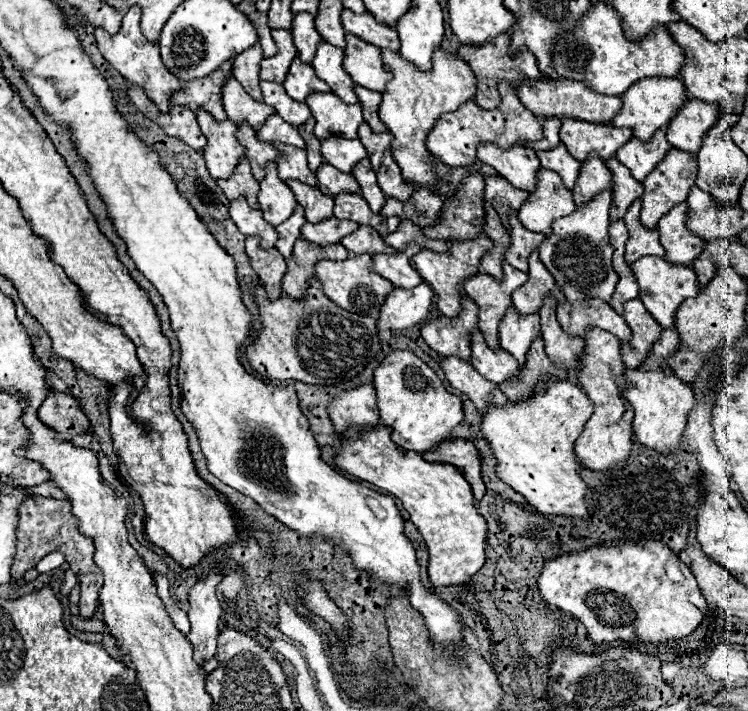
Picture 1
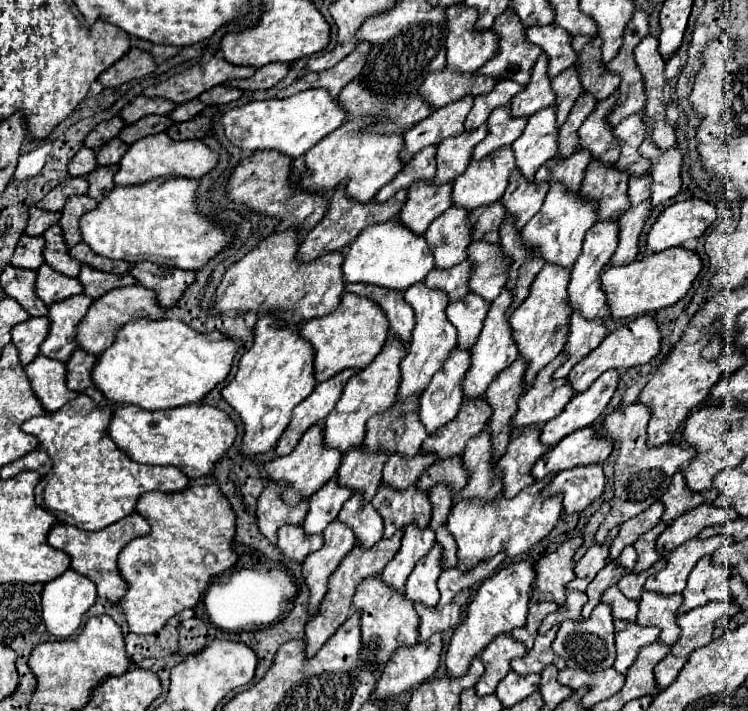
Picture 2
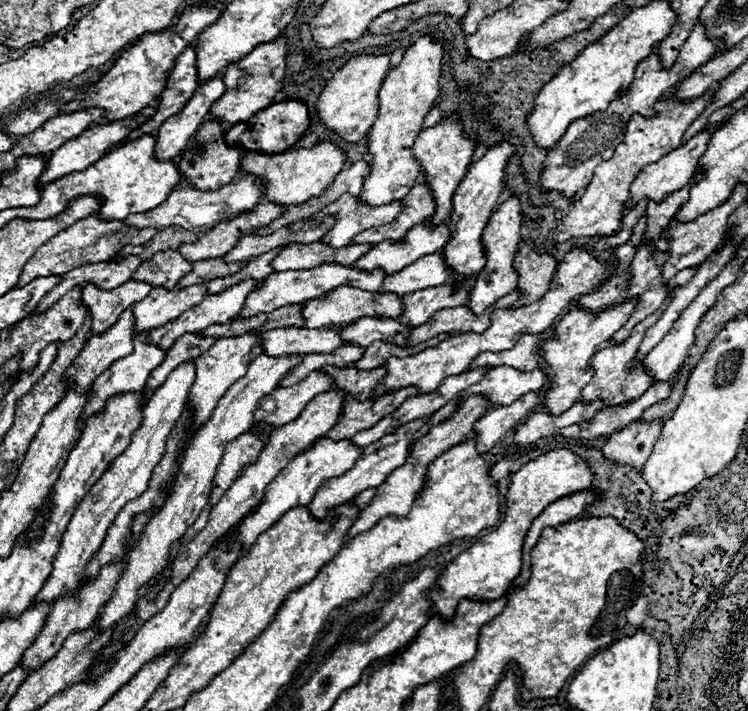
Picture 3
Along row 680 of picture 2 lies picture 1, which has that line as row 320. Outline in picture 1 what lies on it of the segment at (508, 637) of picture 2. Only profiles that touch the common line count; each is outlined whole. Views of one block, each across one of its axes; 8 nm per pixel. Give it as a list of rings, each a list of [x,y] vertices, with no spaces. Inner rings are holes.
[[[506,260],[502,262],[502,280],[492,278],[486,272],[476,274],[476,278],[468,278],[468,282],[462,282],[464,292],[476,302],[480,308],[478,312],[478,328],[484,334],[490,348],[500,346],[498,342],[498,324],[504,312],[508,310],[512,290],[522,286],[526,282],[528,274],[516,270]]]

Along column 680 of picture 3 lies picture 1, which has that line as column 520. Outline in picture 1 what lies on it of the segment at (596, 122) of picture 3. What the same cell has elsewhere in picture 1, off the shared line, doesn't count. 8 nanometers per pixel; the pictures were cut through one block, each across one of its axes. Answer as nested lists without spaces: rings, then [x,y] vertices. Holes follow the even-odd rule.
[[[500,34],[500,38],[496,38],[496,42],[488,42],[488,46],[464,46],[464,44],[460,44],[458,52],[470,64],[470,68],[476,76],[474,100],[478,106],[482,106],[486,110],[494,110],[500,102],[498,90],[496,90],[496,84],[500,80],[508,80],[508,82],[516,84],[522,80],[532,80],[532,78],[542,76],[542,72],[538,70],[536,58],[532,56],[530,50],[518,50],[514,56],[510,54],[510,36],[508,34]]]

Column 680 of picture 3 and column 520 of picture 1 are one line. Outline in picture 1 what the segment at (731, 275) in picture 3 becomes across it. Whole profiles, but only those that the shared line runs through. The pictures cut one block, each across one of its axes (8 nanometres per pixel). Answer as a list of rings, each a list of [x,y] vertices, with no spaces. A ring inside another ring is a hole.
[[[510,306],[498,326],[500,346],[508,350],[520,364],[524,364],[528,346],[534,342],[536,334],[540,334],[540,318],[538,314],[516,314],[516,308]]]

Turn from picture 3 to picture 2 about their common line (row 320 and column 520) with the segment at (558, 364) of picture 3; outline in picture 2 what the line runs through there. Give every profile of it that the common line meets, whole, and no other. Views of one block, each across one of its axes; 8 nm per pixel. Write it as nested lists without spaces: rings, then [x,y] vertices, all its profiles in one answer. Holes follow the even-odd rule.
[[[520,560],[512,566],[506,566],[492,574],[492,578],[486,578],[482,586],[478,588],[478,594],[468,606],[464,622],[454,630],[452,642],[446,652],[446,668],[452,676],[464,676],[470,660],[478,656],[498,634],[512,632],[518,626],[526,624],[528,616],[528,602],[530,602],[530,590],[534,584],[536,570],[534,560]]]

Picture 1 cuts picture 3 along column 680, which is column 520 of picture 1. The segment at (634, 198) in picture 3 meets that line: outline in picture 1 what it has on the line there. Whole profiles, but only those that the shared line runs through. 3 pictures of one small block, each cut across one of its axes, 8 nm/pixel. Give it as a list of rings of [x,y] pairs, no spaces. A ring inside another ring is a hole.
[[[480,144],[476,150],[478,158],[496,168],[498,174],[506,178],[512,186],[522,188],[526,192],[534,190],[536,170],[540,168],[534,150],[528,150],[524,146],[512,146],[512,150],[500,150],[500,146],[492,144]]]

